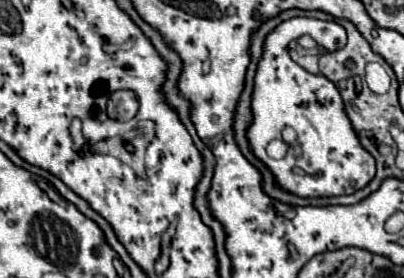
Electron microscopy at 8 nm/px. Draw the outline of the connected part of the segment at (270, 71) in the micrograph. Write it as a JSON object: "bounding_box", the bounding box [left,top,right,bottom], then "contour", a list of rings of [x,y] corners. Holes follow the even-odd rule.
{"bounding_box":[252,17,376,197],"contour":[[[294,17],[276,27],[266,37],[264,53],[256,71],[252,93],[252,129],[262,129],[262,161],[270,171],[274,171],[276,181],[286,191],[300,197],[350,195],[374,179],[376,163],[374,157],[360,145],[334,83],[322,75],[308,73],[288,55],[288,43],[302,35],[312,35],[314,41],[328,51],[336,51],[346,45],[346,31],[338,23]],[[286,125],[296,129],[298,137],[296,143],[288,147],[286,157],[276,161],[266,155],[266,145],[272,139],[278,139]]]}

